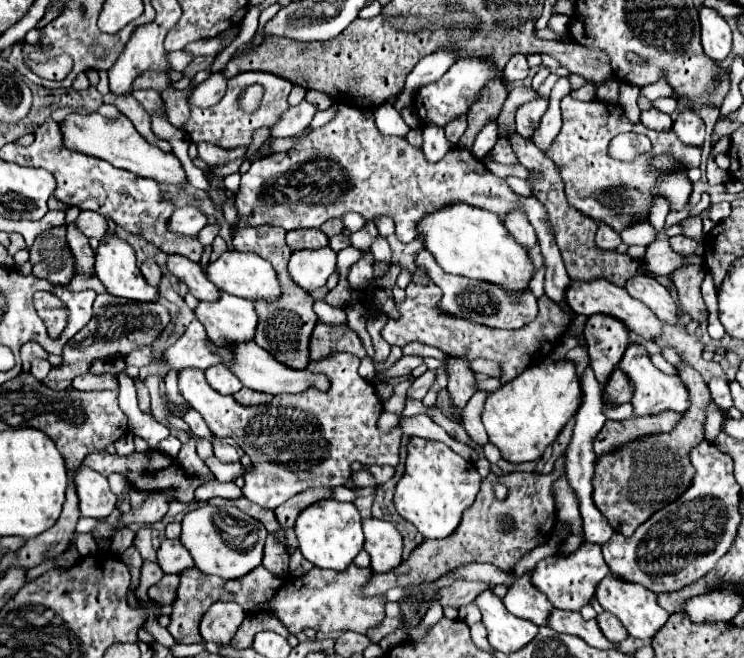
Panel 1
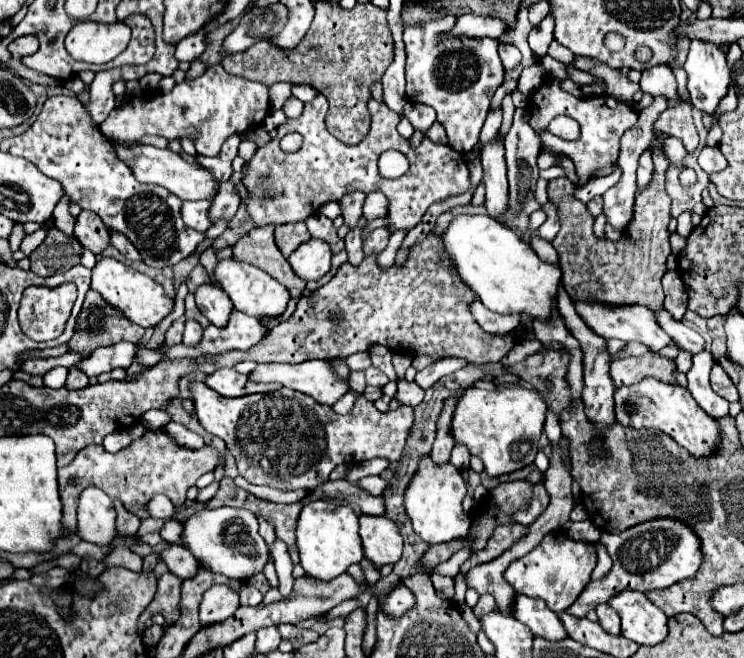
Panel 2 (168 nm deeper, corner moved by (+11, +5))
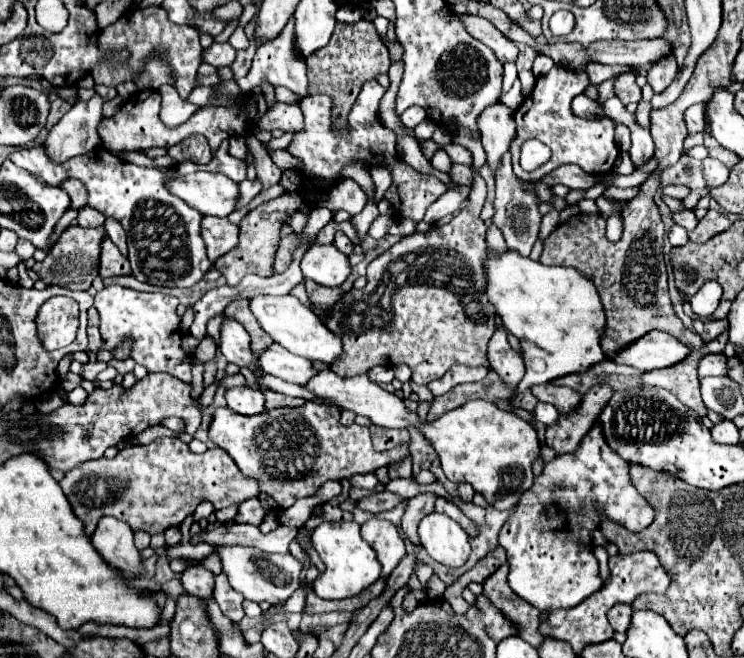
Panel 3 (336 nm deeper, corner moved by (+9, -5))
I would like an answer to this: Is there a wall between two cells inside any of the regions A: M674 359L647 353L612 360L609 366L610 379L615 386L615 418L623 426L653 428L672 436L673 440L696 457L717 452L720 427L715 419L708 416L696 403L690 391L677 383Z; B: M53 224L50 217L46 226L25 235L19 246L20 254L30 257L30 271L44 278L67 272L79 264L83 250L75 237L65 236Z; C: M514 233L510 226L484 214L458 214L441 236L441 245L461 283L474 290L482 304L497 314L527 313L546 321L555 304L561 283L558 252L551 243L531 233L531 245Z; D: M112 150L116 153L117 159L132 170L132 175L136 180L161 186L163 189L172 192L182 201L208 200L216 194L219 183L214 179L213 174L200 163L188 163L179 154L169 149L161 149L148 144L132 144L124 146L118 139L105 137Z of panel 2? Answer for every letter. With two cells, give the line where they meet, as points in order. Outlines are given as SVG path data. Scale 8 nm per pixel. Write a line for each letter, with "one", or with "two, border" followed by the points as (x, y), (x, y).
A: two, border (676, 383), (669, 383), (666, 380), (647, 375), (635, 383), (615, 389)
B: two, border (52, 226), (47, 231), (44, 239), (29, 255)
C: two, border (531, 245), (531, 249), (544, 261), (558, 265)
D: one

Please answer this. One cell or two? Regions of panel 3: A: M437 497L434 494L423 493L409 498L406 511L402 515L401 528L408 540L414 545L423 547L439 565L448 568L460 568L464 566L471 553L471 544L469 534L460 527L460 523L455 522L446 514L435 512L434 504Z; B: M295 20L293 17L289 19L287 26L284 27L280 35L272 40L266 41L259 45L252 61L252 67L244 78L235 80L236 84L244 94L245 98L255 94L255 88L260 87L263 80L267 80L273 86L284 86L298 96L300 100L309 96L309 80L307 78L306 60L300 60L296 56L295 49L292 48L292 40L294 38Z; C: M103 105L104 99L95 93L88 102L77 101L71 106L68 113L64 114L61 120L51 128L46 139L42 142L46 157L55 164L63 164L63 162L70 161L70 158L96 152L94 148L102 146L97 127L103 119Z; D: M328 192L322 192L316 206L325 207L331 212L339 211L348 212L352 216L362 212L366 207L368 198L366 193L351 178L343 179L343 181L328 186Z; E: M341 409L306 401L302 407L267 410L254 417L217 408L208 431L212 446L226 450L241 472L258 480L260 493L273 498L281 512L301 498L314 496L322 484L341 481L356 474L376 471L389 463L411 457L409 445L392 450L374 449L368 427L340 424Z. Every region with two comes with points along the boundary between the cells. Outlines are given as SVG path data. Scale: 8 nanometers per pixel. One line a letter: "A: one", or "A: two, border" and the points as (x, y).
A: two, border (433, 511), (424, 516), (417, 525), (420, 545)
B: one
C: one
D: one
E: one

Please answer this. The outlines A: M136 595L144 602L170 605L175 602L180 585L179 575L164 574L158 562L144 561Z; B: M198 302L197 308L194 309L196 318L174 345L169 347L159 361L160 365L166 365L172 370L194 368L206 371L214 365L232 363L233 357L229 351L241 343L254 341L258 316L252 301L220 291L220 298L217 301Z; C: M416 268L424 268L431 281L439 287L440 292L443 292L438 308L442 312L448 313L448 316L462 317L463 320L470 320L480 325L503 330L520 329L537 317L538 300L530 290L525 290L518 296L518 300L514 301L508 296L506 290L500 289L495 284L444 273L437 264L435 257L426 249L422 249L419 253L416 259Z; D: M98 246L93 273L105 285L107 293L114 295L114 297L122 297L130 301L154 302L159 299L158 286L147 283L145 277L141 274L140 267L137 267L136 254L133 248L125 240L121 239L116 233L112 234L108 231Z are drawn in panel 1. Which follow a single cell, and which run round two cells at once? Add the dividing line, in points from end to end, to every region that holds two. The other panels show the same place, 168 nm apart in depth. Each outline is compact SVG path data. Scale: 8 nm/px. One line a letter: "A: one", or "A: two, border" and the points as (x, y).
A: two, border (164, 574), (147, 590), (149, 601)
B: two, border (195, 318), (202, 324), (209, 341), (214, 346), (225, 348), (228, 351)
C: one
D: one

